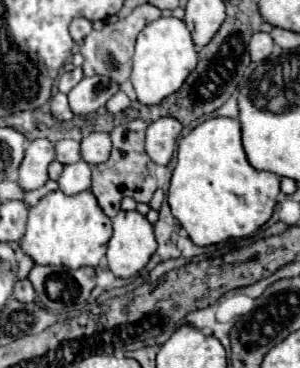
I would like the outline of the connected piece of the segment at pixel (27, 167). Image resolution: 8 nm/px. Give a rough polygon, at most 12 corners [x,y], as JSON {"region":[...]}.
{"region":[[47,139],[27,145],[17,185],[23,191],[43,187],[55,145]]}

